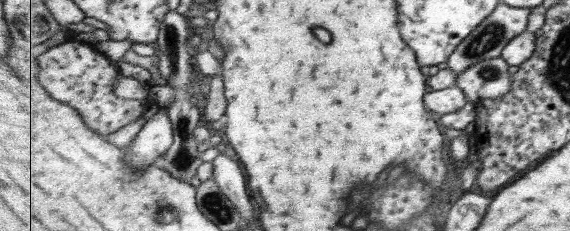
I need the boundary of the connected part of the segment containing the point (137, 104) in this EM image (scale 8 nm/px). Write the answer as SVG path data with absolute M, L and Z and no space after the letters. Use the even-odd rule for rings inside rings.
M59 40L54 48L44 51L39 57L39 79L49 93L60 103L80 111L88 127L92 127L103 136L122 129L124 125L140 119L146 113L146 107L154 100L124 99L114 92L114 83L121 71L119 64L98 52L95 46L80 41Z

